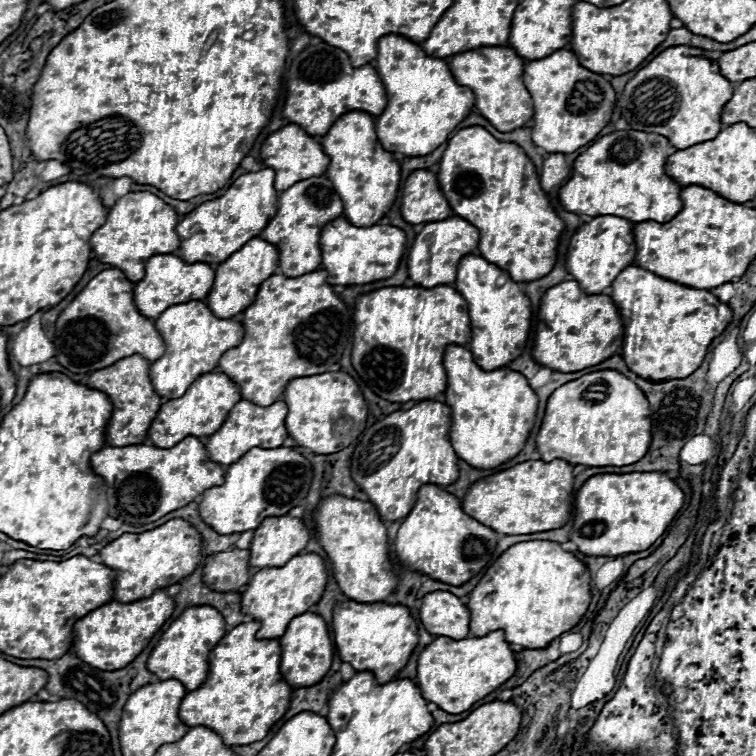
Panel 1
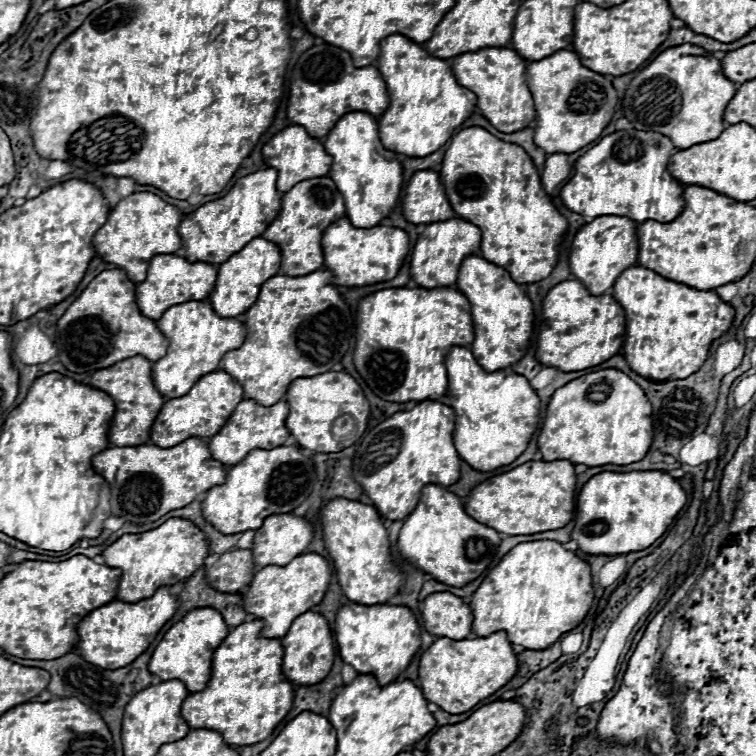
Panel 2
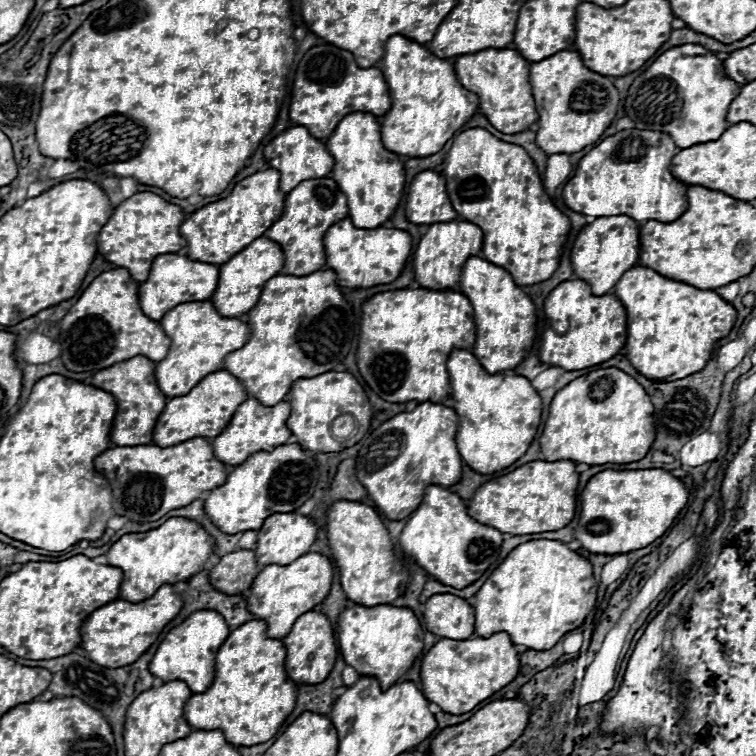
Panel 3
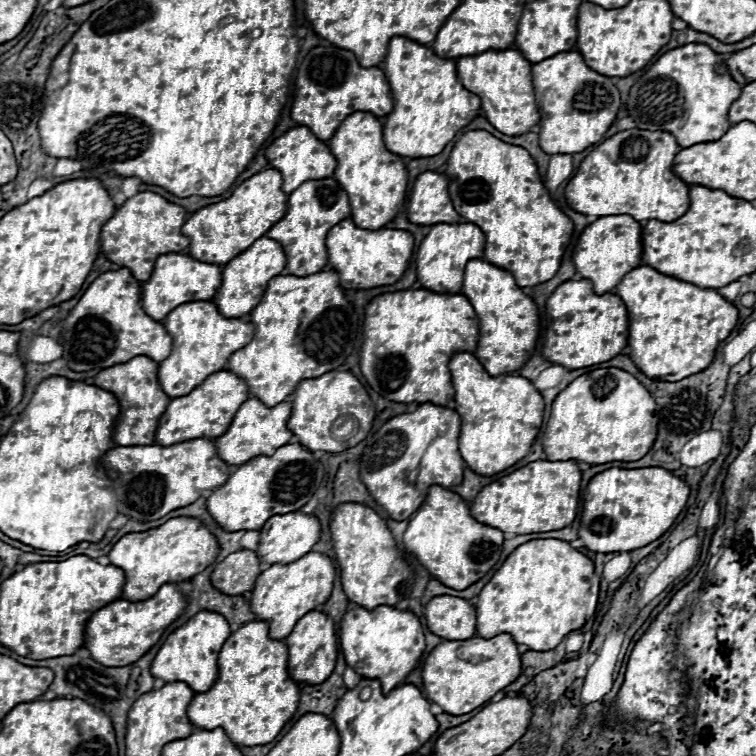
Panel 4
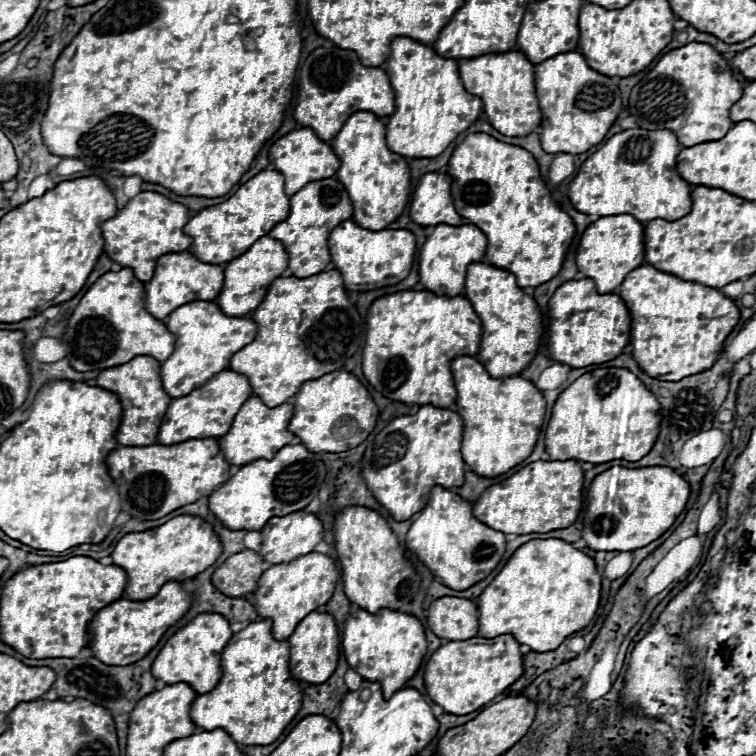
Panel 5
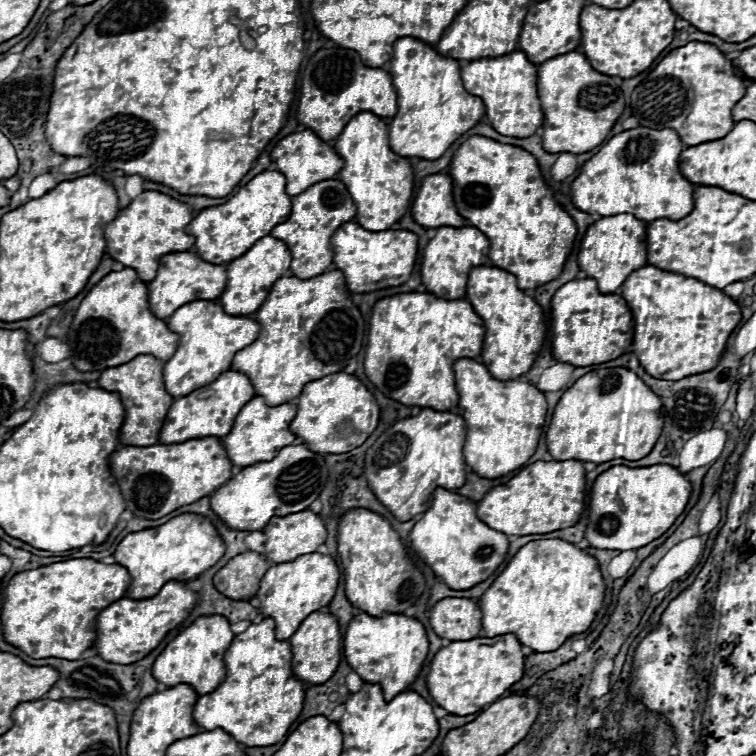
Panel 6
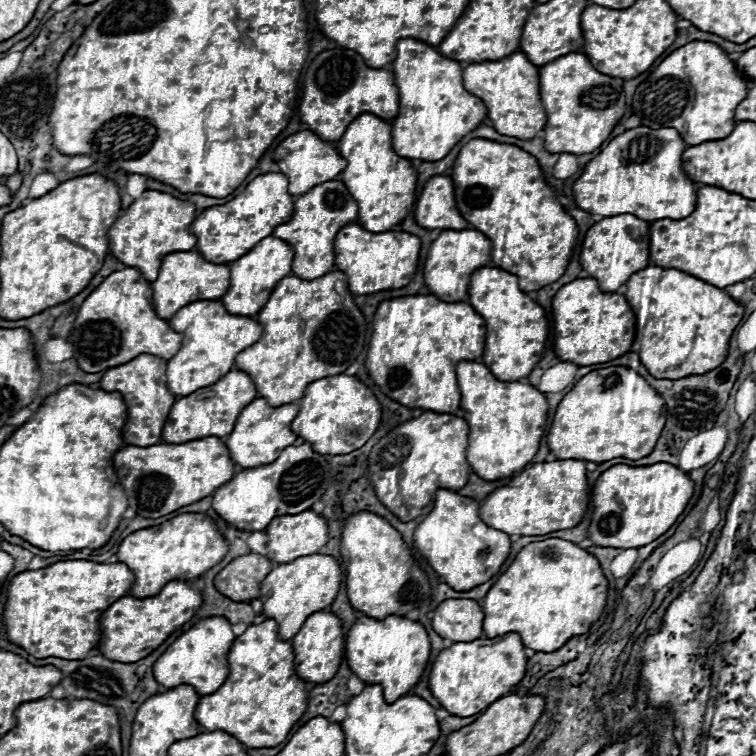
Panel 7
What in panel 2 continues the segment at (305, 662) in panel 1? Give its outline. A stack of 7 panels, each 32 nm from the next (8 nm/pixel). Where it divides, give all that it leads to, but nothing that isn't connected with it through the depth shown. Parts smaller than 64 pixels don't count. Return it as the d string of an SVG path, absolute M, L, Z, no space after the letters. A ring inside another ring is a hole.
M306 612L306 614L298 616L292 622L288 634L280 640L282 640L282 646L284 646L284 674L292 684L296 684L296 686L318 684L328 676L328 672L334 664L336 646L334 646L334 640L332 640L330 624L322 614Z

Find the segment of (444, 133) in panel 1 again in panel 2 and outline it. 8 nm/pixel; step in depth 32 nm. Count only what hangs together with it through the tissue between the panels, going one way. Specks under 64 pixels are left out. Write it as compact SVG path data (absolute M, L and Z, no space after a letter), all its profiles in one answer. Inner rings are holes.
M394 34L382 42L376 68L390 94L390 106L378 120L380 140L386 150L416 158L434 154L448 142L452 132L474 114L478 98L456 82L448 60L428 54L422 44L406 36Z

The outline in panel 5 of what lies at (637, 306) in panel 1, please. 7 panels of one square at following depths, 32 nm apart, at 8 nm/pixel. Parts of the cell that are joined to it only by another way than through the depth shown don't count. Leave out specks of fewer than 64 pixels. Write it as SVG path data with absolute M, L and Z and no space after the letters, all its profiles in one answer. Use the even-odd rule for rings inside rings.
M648 264L632 270L626 276L626 280L620 284L620 296L624 298L632 316L632 342L630 342L632 356L648 376L664 378L666 382L678 382L688 374L700 374L700 370L712 368L714 362L718 360L718 354L724 348L728 334L740 320L738 306L730 298L726 298L720 290L678 278L674 274L666 274Z

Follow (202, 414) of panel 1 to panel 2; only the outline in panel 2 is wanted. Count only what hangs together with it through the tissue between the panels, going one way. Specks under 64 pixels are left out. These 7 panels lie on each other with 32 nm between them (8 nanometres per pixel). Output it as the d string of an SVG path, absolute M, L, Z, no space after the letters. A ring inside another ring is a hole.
M222 370L206 374L204 378L200 378L200 382L196 382L196 386L192 386L186 396L172 398L164 404L152 426L152 444L160 448L170 448L184 442L186 438L214 436L222 430L222 426L228 422L230 414L242 400L244 390L230 374L224 374Z

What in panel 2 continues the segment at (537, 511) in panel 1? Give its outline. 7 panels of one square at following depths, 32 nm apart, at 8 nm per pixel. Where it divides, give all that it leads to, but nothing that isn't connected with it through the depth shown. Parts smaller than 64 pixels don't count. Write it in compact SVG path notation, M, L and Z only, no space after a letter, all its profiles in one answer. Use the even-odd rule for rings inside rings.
M530 460L506 474L494 476L478 484L466 498L464 506L466 512L480 524L486 524L508 536L520 536L564 528L574 516L574 500L576 472L572 462Z

